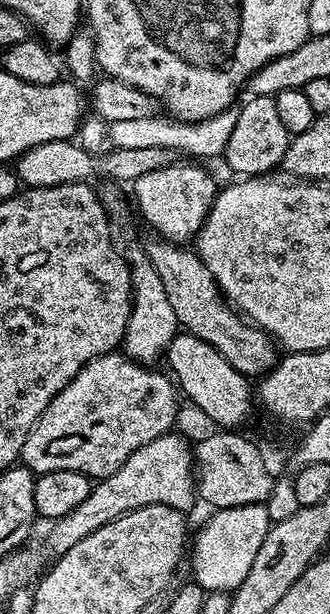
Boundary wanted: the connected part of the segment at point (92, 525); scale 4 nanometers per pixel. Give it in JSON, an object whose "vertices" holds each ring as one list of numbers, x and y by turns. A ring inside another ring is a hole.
{"vertices":[[176,435,154,438,154,442,134,450,134,454,130,454,130,458,126,458,126,462,122,462,122,466,118,466,114,474,97,479,90,494,86,494,86,502,82,502,82,506,74,506,70,514,49,527,52,529,48,532,44,548,52,558,66,554,70,546,82,542,86,534,92,534,94,530,106,526,106,522,142,506,161,504,187,513,192,498,194,500,194,452,190,446,188,449,188,444,182,437]]}

